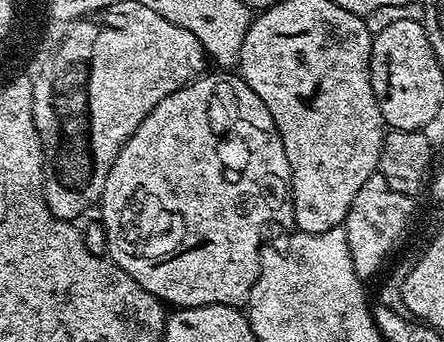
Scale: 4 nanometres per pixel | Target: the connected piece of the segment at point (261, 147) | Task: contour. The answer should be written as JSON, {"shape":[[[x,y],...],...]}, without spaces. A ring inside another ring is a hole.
{"shape":[[[215,71],[217,73],[204,72],[202,75],[190,81],[185,87],[173,91],[133,131],[131,138],[121,147],[117,159],[113,159],[113,167],[109,167],[109,179],[105,179],[105,187],[101,198],[101,210],[103,209],[103,229],[107,232],[106,256],[114,261],[121,271],[133,275],[145,291],[149,291],[160,301],[171,307],[188,309],[189,307],[201,307],[202,305],[233,305],[242,306],[251,293],[253,283],[259,274],[259,259],[261,256],[261,244],[263,228],[270,221],[290,222],[295,216],[295,208],[291,202],[291,168],[289,159],[285,155],[285,147],[281,143],[281,135],[273,123],[273,115],[269,115],[269,107],[261,103],[261,99],[249,87],[243,78],[231,71]]]}

